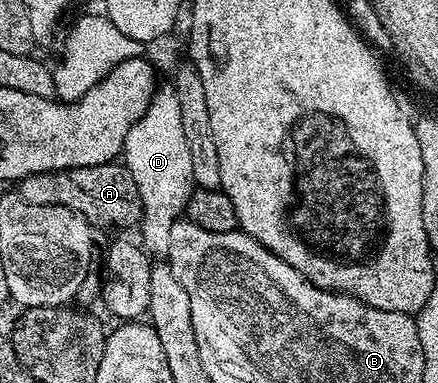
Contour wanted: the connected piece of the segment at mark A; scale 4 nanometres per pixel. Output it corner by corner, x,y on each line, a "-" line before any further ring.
113,162
102,166
82,166
57,172
43,172
19,181
18,195
21,200
34,206
66,206
82,218
86,218
93,229
128,228
139,225
142,202
138,186
123,163

